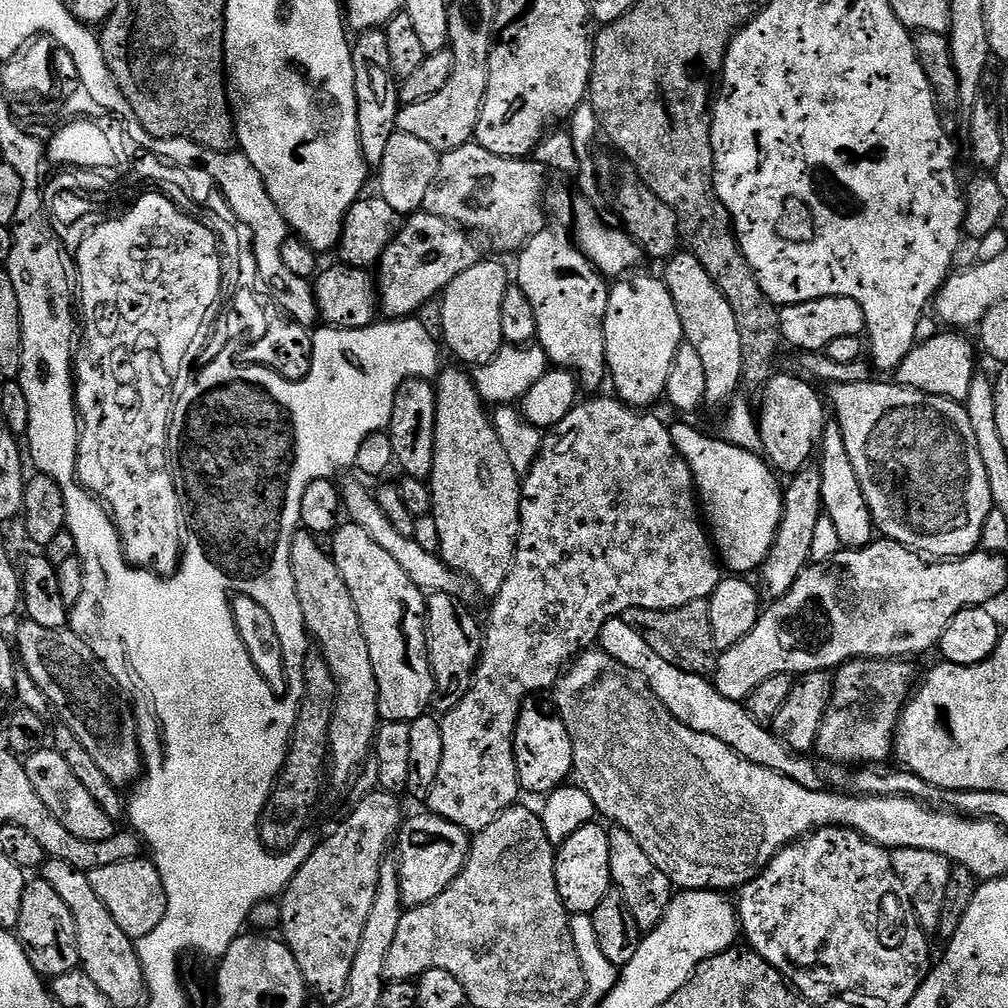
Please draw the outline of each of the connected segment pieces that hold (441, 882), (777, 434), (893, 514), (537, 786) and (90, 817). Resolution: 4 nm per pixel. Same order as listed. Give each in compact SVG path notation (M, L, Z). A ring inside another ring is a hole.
M430 811L421 812L421 816L409 815L401 823L398 833L400 889L408 908L417 908L438 898L438 894L458 878L468 861L470 847L470 834L462 826L454 826L454 822L446 822L446 818L435 816Z
M777 374L763 389L764 409L758 412L765 457L777 473L795 474L809 467L812 451L817 451L824 435L826 400L819 396L807 379Z
M895 382L889 384L837 384L831 389L830 408L836 411L835 423L840 425L842 438L846 442L846 454L850 454L850 463L854 466L854 474L858 474L858 482L862 486L862 494L866 498L866 506L870 506L872 520L881 537L905 544L914 552L928 558L959 558L969 556L981 547L982 528L986 526L986 518L994 507L990 494L990 478L986 478L986 465L982 462L982 454L978 454L978 438L974 438L974 426L970 426L967 407L963 403L949 400L947 396L931 396L913 388L903 388Z
M529 698L520 706L520 717L516 723L516 765L520 771L520 787L525 793L547 794L553 788L561 787L569 775L573 775L572 759L574 746L562 718L551 707L543 704L543 699Z
M49 746L30 754L24 760L24 769L34 790L38 790L38 798L50 806L50 814L54 814L54 818L58 818L58 822L62 822L70 834L78 834L78 838L86 838L90 842L102 842L102 838L110 838L116 833L118 828L110 814L106 814L106 810L102 810L102 806L90 798L86 786L78 782L78 777L70 771L66 758L62 758L55 747Z

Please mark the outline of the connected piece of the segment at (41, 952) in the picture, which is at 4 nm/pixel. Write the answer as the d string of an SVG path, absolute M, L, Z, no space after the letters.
M42 878L29 879L22 894L22 914L18 918L15 935L24 947L26 958L30 958L30 966L41 978L55 978L62 974L70 974L80 968L78 954L78 930L74 922L74 914L62 902L62 898Z

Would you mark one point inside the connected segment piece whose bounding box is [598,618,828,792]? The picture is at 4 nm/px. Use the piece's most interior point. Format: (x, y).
(694, 700)

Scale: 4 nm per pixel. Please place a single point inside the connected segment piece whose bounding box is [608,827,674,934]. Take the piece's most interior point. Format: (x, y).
(647, 892)

